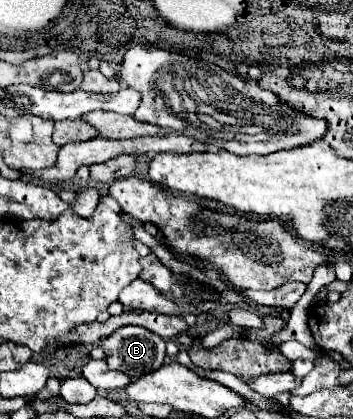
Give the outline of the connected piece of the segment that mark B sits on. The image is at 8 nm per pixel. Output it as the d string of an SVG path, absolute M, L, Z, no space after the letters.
M123 326L115 330L111 336L103 340L103 348L107 354L107 364L111 370L121 370L131 376L131 380L149 374L151 370L157 370L163 364L165 358L165 340L157 334L151 334L149 330L143 330L141 326Z

